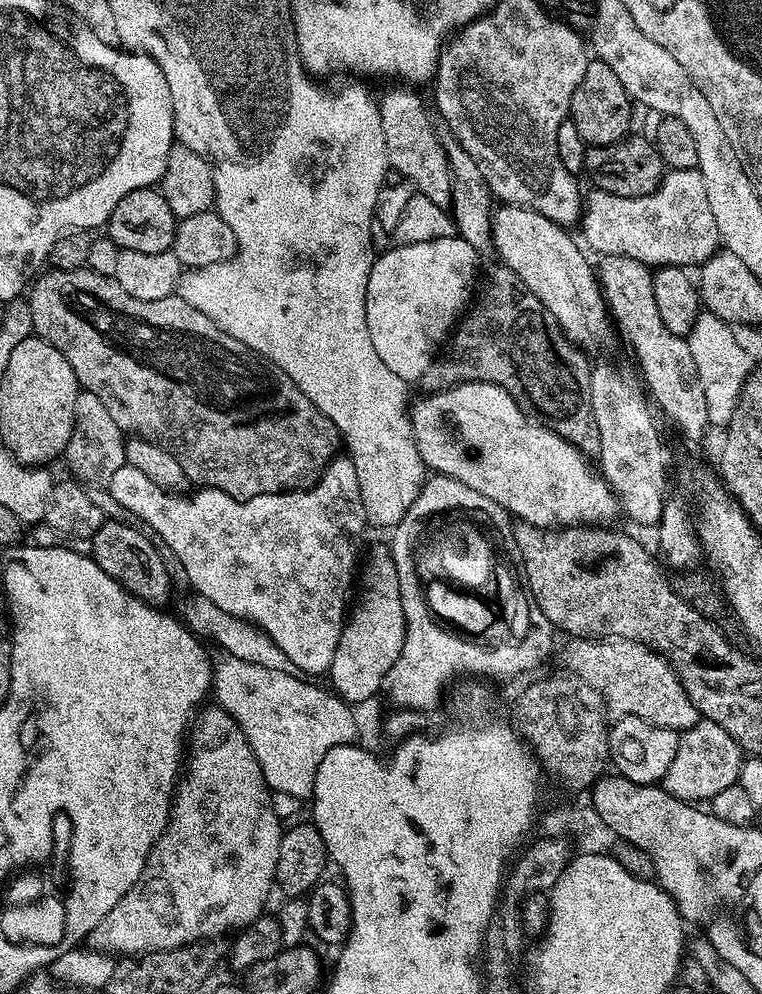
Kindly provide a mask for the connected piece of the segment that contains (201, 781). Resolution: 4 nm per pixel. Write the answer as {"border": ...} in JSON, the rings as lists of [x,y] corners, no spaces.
{"border":[[[201,707],[195,717],[190,732],[190,751],[186,756],[186,775],[175,789],[167,829],[152,847],[138,883],[88,936],[87,943],[97,952],[124,952],[120,954],[131,958],[223,937],[223,932],[231,928],[241,930],[259,918],[272,888],[274,892],[282,827],[272,805],[273,793],[235,718],[225,708],[208,707]]]}

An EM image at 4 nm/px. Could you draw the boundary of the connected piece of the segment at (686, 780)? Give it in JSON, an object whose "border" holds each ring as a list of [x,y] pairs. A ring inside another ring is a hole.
{"border":[[[697,719],[695,726],[680,733],[678,754],[674,762],[670,762],[670,770],[664,776],[663,791],[679,800],[711,802],[714,794],[739,781],[740,768],[745,759],[744,749],[734,742],[734,738],[730,738],[730,734],[726,734],[726,730],[722,730],[722,726],[718,726],[718,722]]]}

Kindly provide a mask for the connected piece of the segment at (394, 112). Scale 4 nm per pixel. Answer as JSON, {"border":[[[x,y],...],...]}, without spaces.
{"border":[[[408,86],[400,87],[404,88],[392,88],[378,100],[390,168],[400,173],[405,181],[412,183],[419,195],[448,208],[452,203],[452,171],[444,148],[436,136],[434,122],[428,118],[428,110],[416,93],[419,91]]]}

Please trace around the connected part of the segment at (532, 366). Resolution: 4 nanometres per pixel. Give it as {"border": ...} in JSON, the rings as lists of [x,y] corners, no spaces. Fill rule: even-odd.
{"border":[[[496,262],[489,270],[488,281],[482,288],[483,284],[470,311],[451,333],[446,347],[418,381],[419,387],[434,393],[443,388],[451,388],[454,384],[466,384],[473,380],[481,380],[483,384],[500,384],[519,402],[521,408],[535,413],[544,427],[570,442],[579,452],[592,458],[599,457],[598,422],[594,422],[594,406],[590,402],[592,368],[584,357],[587,355],[568,339],[562,326],[558,326],[554,314],[550,314],[550,310],[542,306],[540,299],[503,262]]]}

